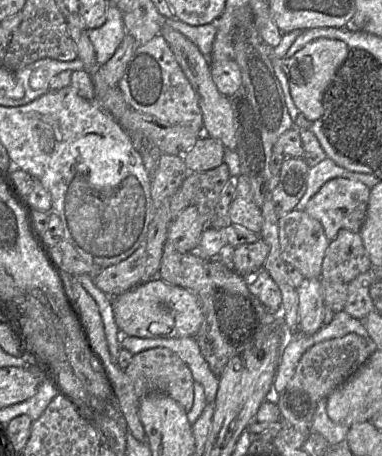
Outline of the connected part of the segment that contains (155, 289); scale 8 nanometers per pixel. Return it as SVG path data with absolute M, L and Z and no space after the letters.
M159 277L112 297L111 302L115 323L122 335L139 338L194 337L203 321L196 295Z

